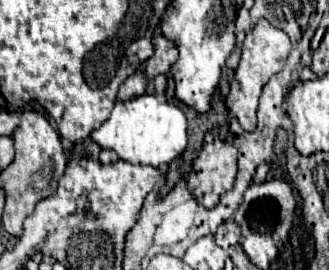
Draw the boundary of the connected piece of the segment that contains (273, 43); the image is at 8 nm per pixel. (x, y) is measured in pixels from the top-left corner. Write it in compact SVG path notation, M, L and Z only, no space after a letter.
M259 20L255 24L255 28L247 34L247 38L243 42L241 62L239 62L239 68L235 70L235 78L231 82L231 90L225 100L229 112L239 120L243 130L247 130L247 132L255 130L255 126L257 126L255 112L257 112L259 94L261 94L263 86L267 84L267 80L285 66L289 52L291 52L291 42L289 42L287 34L283 30L271 26L267 20Z

